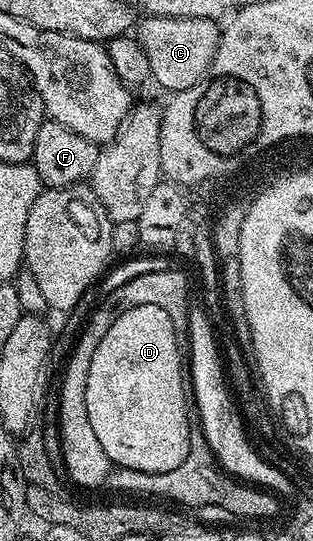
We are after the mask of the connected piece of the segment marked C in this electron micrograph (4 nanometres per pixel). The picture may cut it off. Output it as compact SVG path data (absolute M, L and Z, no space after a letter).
M145 16L136 23L135 37L143 52L147 54L147 64L151 64L151 79L158 82L168 92L186 90L197 83L211 68L215 52L219 48L221 26L216 18L154 18Z

